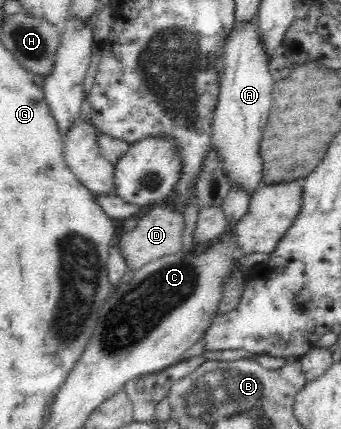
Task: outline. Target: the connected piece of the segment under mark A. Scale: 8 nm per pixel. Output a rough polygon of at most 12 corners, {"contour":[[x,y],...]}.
{"contour":[[257,17],[233,28],[212,149],[231,183],[262,185],[272,101]]}

